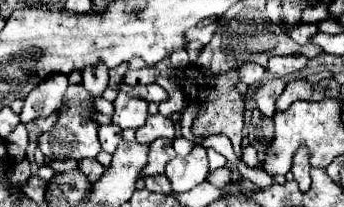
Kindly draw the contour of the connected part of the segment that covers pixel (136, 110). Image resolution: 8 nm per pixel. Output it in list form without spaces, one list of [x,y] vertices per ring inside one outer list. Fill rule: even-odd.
[[[117,95],[117,99],[113,101],[115,105],[115,111],[113,111],[113,117],[111,121],[115,125],[119,125],[121,129],[139,129],[143,127],[143,123],[147,121],[147,101],[143,99],[133,99],[129,95]]]

